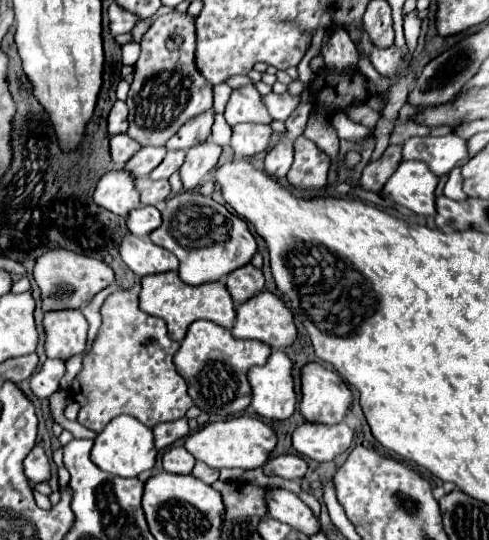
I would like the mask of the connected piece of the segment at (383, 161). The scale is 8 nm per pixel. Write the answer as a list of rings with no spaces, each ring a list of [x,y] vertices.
[[[389,145],[387,151],[383,153],[383,157],[375,163],[369,163],[363,169],[361,175],[361,187],[373,193],[379,193],[383,189],[383,185],[387,183],[387,179],[395,173],[395,169],[401,165],[403,161],[403,153],[401,153],[401,145]]]

